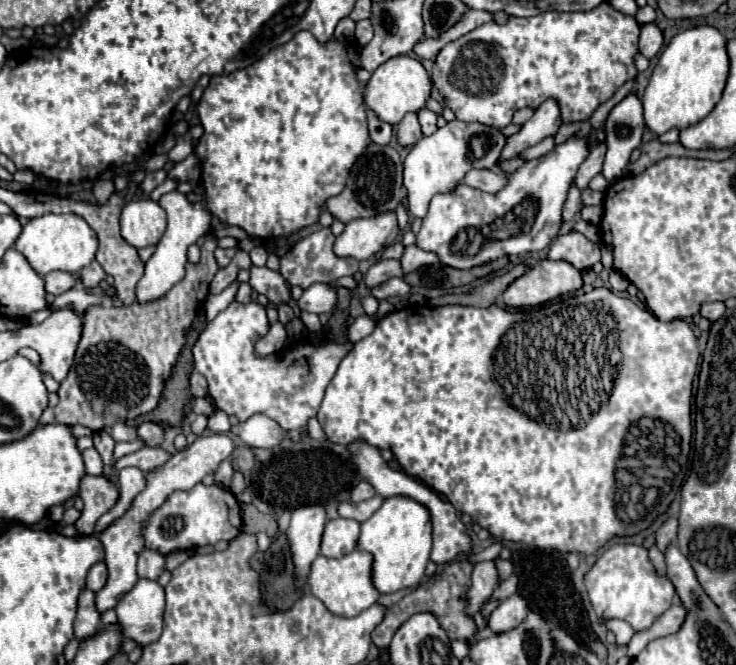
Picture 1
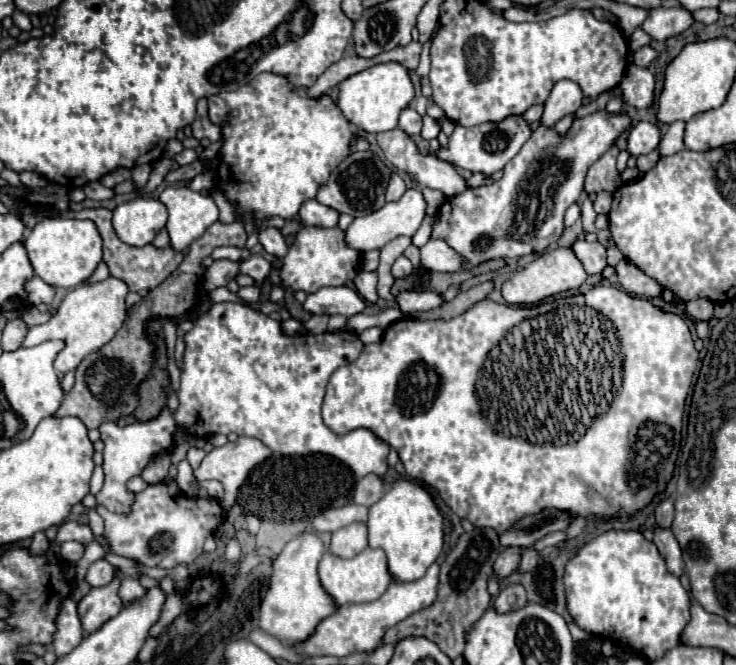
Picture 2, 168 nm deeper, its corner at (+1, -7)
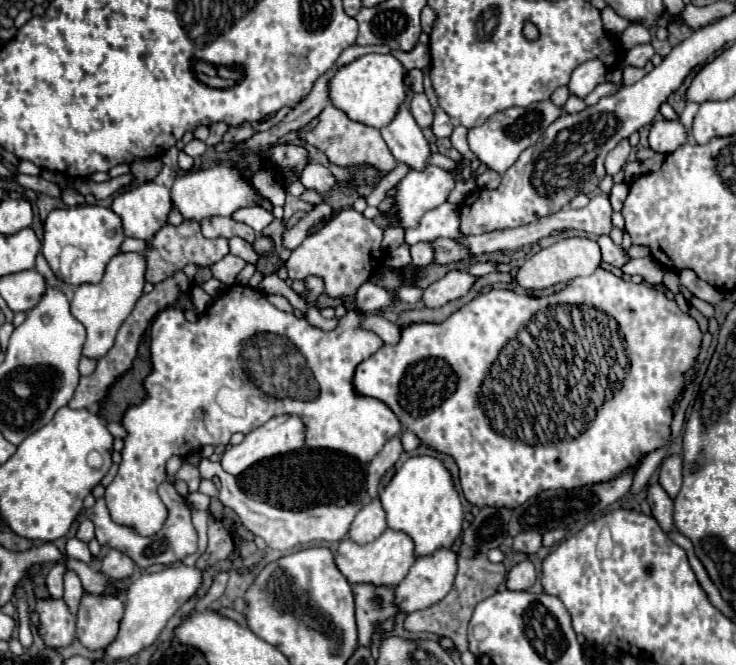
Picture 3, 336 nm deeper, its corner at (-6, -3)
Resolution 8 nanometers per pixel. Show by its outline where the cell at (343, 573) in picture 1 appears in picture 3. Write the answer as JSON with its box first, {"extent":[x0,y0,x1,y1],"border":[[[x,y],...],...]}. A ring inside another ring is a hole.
{"extent":[336,528,416,586],"border":[[[390,528],[380,538],[372,540],[368,544],[356,544],[350,538],[344,538],[340,542],[340,548],[336,554],[336,566],[348,578],[350,584],[372,582],[372,584],[398,586],[400,580],[406,578],[406,574],[414,562],[416,562],[416,552],[414,552],[412,538],[400,530],[390,530]]]}

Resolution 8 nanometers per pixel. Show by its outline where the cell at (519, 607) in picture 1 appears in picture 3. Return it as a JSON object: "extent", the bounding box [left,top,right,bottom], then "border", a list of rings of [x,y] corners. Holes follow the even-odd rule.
{"extent":[506,560,536,590],"border":[[[528,560],[518,562],[508,572],[508,578],[506,578],[506,586],[510,590],[528,590],[534,582],[536,582],[536,570],[534,570],[534,564]]]}

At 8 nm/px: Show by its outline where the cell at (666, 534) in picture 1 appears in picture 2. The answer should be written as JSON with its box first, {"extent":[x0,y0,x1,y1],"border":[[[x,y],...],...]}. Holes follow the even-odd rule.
{"extent":[655,500,675,528],"border":[[[665,500],[655,508],[655,518],[657,518],[657,526],[659,528],[671,528],[671,522],[675,518],[675,508],[673,508],[673,500]]]}

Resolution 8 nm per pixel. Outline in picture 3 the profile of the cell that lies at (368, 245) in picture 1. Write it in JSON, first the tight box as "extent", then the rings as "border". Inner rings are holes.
{"extent":[376,160,466,228],"border":[[[458,160],[454,172],[448,172],[448,170],[438,168],[438,166],[432,166],[432,164],[428,164],[424,170],[410,170],[408,176],[398,184],[398,196],[396,196],[396,202],[398,202],[398,206],[400,206],[398,214],[386,214],[392,200],[386,198],[386,200],[380,202],[380,206],[378,206],[378,208],[380,208],[380,218],[376,220],[376,222],[380,224],[380,228],[386,228],[386,226],[392,224],[394,220],[400,220],[400,224],[402,224],[404,228],[418,226],[418,220],[424,216],[424,212],[428,212],[428,210],[432,210],[432,208],[436,208],[436,206],[440,206],[440,204],[446,202],[448,194],[452,192],[454,184],[456,184],[456,176],[462,174],[464,166],[466,166],[464,160]]]}

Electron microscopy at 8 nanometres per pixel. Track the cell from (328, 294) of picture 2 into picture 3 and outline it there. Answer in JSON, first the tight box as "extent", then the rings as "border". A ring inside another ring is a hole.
{"extent":[356,282,396,312],"border":[[[368,282],[360,286],[360,292],[356,292],[356,308],[360,312],[376,312],[390,308],[396,302],[396,294],[388,292],[386,288]]]}

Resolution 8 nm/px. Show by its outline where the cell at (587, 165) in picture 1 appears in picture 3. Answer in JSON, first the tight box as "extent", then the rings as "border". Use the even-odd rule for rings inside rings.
{"extent":[606,138,630,176],"border":[[[624,138],[614,150],[608,152],[608,156],[606,156],[606,172],[608,172],[610,176],[618,174],[618,172],[624,168],[624,164],[628,162],[628,156],[630,156],[630,144],[628,144],[628,140]]]}

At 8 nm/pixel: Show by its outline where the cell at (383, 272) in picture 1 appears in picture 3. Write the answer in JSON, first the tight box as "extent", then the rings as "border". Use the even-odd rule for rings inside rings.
{"extent":[410,242,434,266],"border":[[[418,242],[410,248],[414,266],[428,266],[434,262],[434,248],[430,242]]]}

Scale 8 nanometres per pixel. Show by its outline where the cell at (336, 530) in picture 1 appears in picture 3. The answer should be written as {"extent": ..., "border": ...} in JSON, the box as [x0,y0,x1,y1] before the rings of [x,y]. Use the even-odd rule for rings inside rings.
{"extent":[350,498,388,544],"border":[[[374,498],[358,510],[350,528],[350,538],[356,544],[366,544],[366,542],[376,540],[376,536],[380,536],[386,528],[388,528],[386,512],[382,508],[382,502]]]}

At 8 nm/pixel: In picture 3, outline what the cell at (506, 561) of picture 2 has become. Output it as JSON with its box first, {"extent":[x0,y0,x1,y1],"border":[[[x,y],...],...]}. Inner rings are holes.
{"extent":[514,530,542,552],"border":[[[530,530],[530,532],[520,532],[514,538],[514,550],[518,552],[536,552],[542,546],[542,534],[538,530]]]}

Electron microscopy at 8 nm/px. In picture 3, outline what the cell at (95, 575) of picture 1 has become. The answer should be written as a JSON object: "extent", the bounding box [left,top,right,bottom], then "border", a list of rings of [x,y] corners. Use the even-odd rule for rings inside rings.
{"extent":[102,548,134,580],"border":[[[110,548],[108,554],[102,558],[102,574],[112,580],[130,578],[134,574],[134,568],[134,560],[116,548]]]}

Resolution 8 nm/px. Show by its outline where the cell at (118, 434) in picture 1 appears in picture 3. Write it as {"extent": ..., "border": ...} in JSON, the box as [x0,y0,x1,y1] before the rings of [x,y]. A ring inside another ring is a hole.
{"extent":[104,284,402,536],"border":[[[234,284],[226,288],[222,294],[218,294],[214,302],[208,306],[208,310],[196,322],[188,322],[180,308],[162,310],[162,314],[156,316],[152,324],[152,332],[150,332],[152,372],[144,378],[146,400],[142,400],[138,406],[130,406],[124,414],[122,422],[124,422],[124,428],[128,430],[128,438],[124,440],[122,464],[104,494],[112,520],[120,526],[132,528],[140,536],[154,536],[168,518],[168,510],[156,492],[158,484],[168,478],[166,460],[170,456],[188,458],[190,454],[200,452],[208,444],[228,446],[232,434],[236,432],[250,434],[252,430],[266,424],[272,414],[302,416],[308,428],[306,446],[310,448],[340,450],[358,458],[360,462],[370,462],[376,456],[376,452],[380,452],[380,448],[384,446],[384,440],[388,440],[388,436],[396,436],[396,432],[400,432],[402,426],[396,414],[382,400],[362,396],[354,390],[352,378],[354,378],[356,366],[384,346],[378,334],[360,328],[362,320],[364,320],[364,314],[356,308],[350,308],[346,316],[338,318],[338,328],[324,332],[312,326],[304,316],[298,318],[292,312],[278,310],[266,300],[266,294],[260,292],[258,288],[242,286],[242,284]],[[248,336],[252,338],[248,344],[244,344],[244,354],[240,354],[240,344],[248,340]]]}

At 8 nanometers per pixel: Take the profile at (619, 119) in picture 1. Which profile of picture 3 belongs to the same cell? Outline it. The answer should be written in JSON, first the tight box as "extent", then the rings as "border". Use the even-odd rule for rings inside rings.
{"extent":[650,120,688,154],"border":[[[660,120],[650,128],[650,148],[660,154],[670,154],[688,142],[688,130],[680,122]]]}

